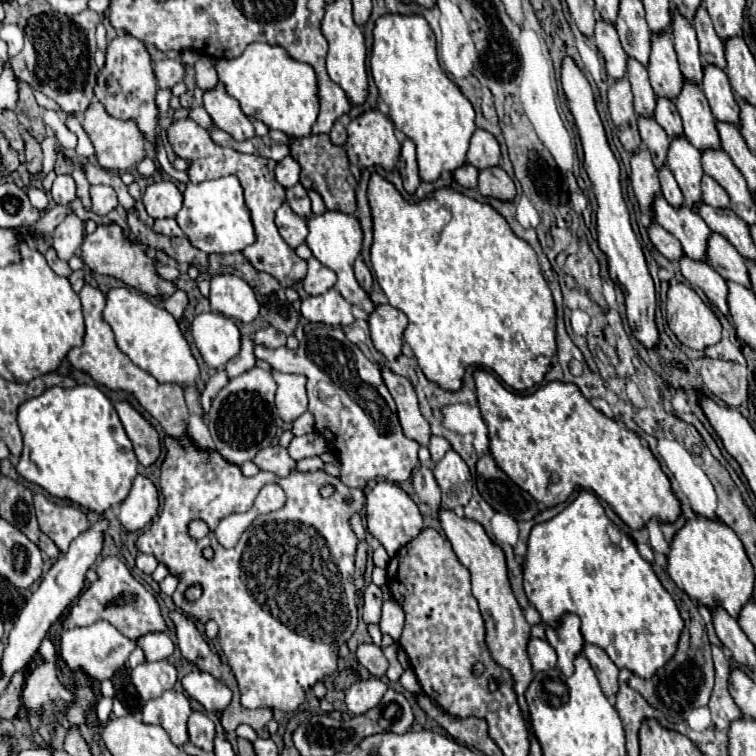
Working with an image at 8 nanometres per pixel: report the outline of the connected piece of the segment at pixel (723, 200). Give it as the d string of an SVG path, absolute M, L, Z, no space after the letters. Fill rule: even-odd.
M702 176L702 200L714 208L726 208L730 204L728 192L710 176Z

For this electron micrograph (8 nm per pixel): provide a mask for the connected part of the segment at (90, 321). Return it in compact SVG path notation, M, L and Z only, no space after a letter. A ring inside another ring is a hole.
M84 286L80 292L80 300L82 300L82 308L84 308L84 322L86 322L86 334L84 334L84 344L80 348L72 348L68 352L68 360L74 368L90 374L98 384L110 388L112 392L128 392L132 394L138 404L154 418L158 420L158 424L164 428L166 434L170 436L182 436L186 432L186 424L188 424L188 410L186 410L186 402L184 402L184 392L180 384L172 384L172 382L158 382L154 376L150 376L148 372L144 372L142 368L138 368L136 364L132 364L128 360L128 356L124 356L124 352L118 350L116 342L114 342L114 332L112 328L106 324L106 320L102 318L102 310L104 310L104 294L98 288L92 286Z

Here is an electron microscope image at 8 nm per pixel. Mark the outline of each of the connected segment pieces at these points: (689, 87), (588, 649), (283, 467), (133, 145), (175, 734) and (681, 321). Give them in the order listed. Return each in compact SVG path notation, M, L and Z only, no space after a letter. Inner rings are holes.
M684 80L682 92L676 96L676 108L684 122L684 134L692 146L698 150L720 148L720 138L716 132L716 118L708 108L704 92L698 84Z
M586 644L584 646L584 656L590 660L596 678L602 686L602 692L610 698L618 694L618 674L620 670L616 668L616 664L608 658L608 654L602 648L596 648L594 644Z
M280 444L260 450L254 462L258 464L260 470L268 470L278 478L286 478L290 472L296 470L296 460L292 460L292 456L288 456L288 450L282 448Z
M94 98L88 112L84 112L84 130L90 136L94 148L96 148L96 158L100 162L102 168L106 170L118 170L118 172L126 172L130 168L134 168L136 164L140 164L146 156L146 148L144 148L144 136L142 132L136 128L136 124L132 120L118 120L112 118L104 112L102 104Z
M168 690L162 696L146 702L142 710L142 720L146 724L158 724L162 726L170 740L176 746L182 746L188 742L188 732L186 732L186 722L188 716L192 714L190 710L190 700L176 690Z
M674 282L668 290L668 326L676 338L694 350L704 350L722 340L722 324L702 298L684 282Z

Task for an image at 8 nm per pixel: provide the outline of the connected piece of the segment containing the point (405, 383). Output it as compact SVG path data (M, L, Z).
M382 368L384 384L388 386L396 406L398 406L398 418L402 424L402 430L408 438L416 440L420 446L426 446L430 442L430 428L424 416L420 414L419 402L414 386L408 378L394 374L388 368Z

